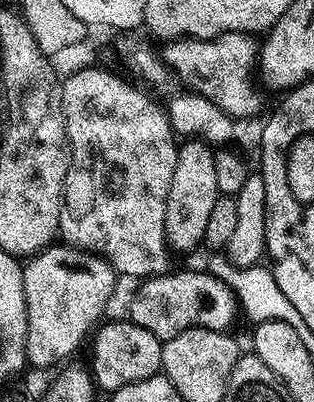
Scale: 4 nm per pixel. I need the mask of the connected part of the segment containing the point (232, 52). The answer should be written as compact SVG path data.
M245 31L224 33L217 39L179 39L165 44L160 54L169 70L183 79L185 86L208 97L225 115L235 121L250 119L262 111L262 91L254 80L260 63L260 43Z

